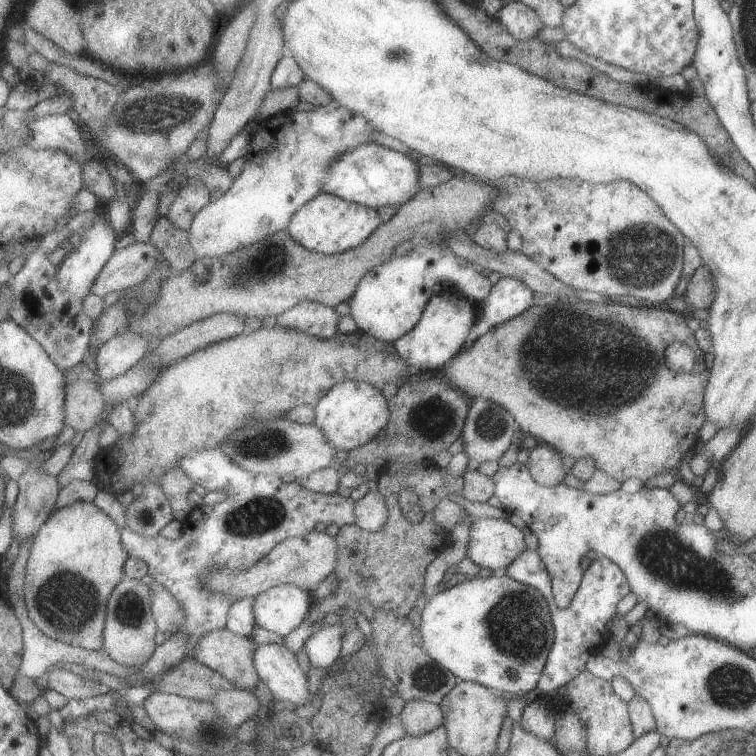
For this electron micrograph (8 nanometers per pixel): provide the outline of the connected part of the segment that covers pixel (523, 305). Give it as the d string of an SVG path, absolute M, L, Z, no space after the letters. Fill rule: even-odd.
M502 277L492 287L492 293L483 306L483 320L490 328L503 324L536 304L535 291L517 277Z

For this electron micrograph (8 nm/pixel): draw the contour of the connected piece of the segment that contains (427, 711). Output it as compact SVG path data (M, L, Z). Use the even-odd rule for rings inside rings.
M409 701L401 716L411 736L427 734L445 724L442 706L431 701Z

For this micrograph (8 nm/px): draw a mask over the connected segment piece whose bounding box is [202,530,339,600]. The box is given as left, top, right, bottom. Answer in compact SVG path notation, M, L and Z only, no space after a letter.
M314 530L302 537L291 537L278 544L263 560L248 571L234 573L229 569L212 569L202 575L204 587L237 597L238 600L249 596L257 597L270 588L291 583L313 592L331 573L336 572L338 563L338 540Z

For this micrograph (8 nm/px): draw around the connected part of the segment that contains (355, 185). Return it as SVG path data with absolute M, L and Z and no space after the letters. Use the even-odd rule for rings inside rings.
M369 143L348 150L330 167L324 192L368 207L401 206L415 198L424 186L421 182L421 162L378 143Z

